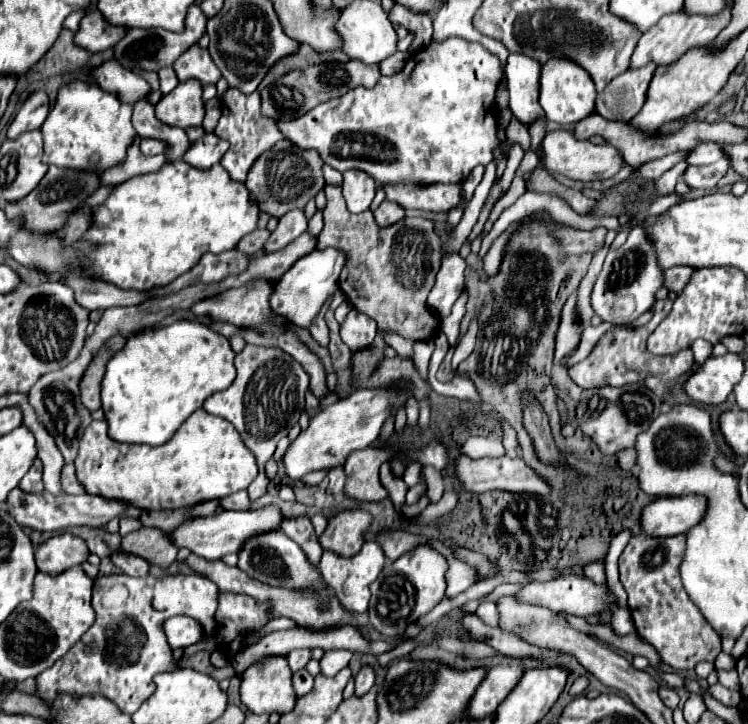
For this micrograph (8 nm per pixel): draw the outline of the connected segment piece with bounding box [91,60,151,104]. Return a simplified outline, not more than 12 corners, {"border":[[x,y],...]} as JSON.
{"border":[[107,60],[91,76],[129,104],[151,92],[141,76]]}

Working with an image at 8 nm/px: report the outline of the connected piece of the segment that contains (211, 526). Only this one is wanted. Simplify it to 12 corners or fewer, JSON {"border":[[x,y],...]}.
{"border":[[275,504],[223,510],[181,524],[179,548],[219,560],[247,538],[279,530]]}

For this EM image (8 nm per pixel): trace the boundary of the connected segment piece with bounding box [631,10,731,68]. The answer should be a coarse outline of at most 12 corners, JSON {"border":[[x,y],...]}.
{"border":[[669,14],[639,38],[631,68],[667,66],[709,46],[729,24],[717,16]]}

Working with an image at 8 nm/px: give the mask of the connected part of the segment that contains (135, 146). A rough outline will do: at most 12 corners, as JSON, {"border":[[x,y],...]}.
{"border":[[136,136],[121,164],[105,170],[101,184],[121,184],[159,170],[165,154],[145,158]]}

